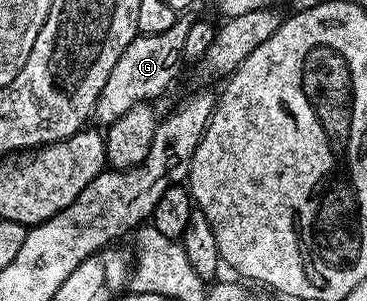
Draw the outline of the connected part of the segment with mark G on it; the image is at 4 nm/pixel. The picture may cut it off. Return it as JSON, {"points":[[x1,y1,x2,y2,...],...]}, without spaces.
{"points":[[187,16,176,17,173,28,169,32,157,32,156,34,139,34,121,52,121,60,113,64,113,72,109,72,109,80,105,80,105,88,101,90,101,96,97,96,95,105,94,121,100,127,111,126,129,108,140,104,151,104,159,98,175,82,179,74,179,64,183,57,182,49,185,47,185,36,188,35,192,19]]}

